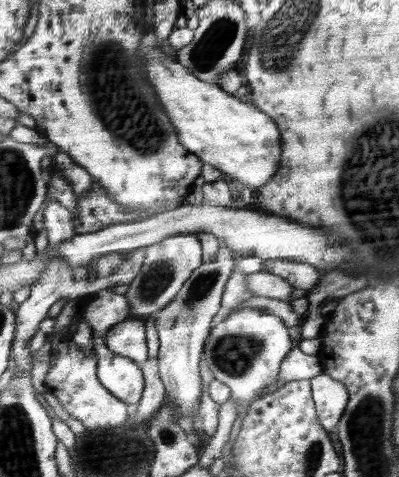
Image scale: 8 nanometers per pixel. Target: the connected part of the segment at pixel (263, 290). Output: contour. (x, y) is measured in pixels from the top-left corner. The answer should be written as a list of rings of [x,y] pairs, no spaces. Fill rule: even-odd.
[[[266,270],[248,274],[246,287],[253,296],[264,296],[275,300],[291,301],[292,292],[295,289],[282,276],[268,273]]]

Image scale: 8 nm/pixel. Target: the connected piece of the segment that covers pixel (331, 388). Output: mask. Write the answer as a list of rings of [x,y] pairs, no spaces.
[[[324,372],[311,379],[311,382],[317,417],[326,430],[332,431],[348,402],[346,386]]]

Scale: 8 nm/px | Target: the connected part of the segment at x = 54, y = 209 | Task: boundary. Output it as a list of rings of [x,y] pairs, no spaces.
[[[58,199],[46,200],[44,226],[49,233],[48,246],[58,248],[60,244],[77,235],[73,212]]]

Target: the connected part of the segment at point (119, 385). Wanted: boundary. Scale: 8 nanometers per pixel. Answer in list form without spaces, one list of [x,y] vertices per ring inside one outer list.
[[[95,338],[95,343],[102,384],[136,408],[144,397],[147,385],[143,367],[133,358],[110,349],[106,339]]]

